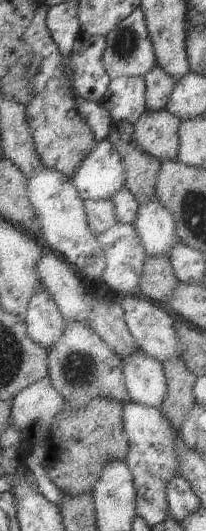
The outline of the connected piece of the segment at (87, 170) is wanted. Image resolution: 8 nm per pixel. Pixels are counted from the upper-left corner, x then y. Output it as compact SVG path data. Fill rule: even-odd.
M108 139L97 141L72 178L81 200L112 200L125 187L121 156Z

